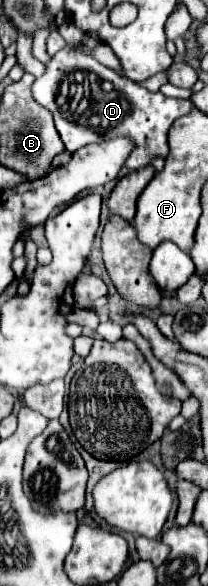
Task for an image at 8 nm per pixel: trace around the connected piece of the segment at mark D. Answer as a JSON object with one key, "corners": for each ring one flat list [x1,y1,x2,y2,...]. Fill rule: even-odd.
{"corners":[[83,44,65,46,57,52,45,68,45,74,33,82,33,98,53,114,55,128,69,152,83,148,85,144,107,140,111,136,131,136,135,140,135,152,127,158,129,170,139,170,149,164,153,156,167,156,167,132,171,124,189,112,191,102,179,98,167,98,161,92,149,92,133,82,111,80,111,70,97,62,83,50]]}

